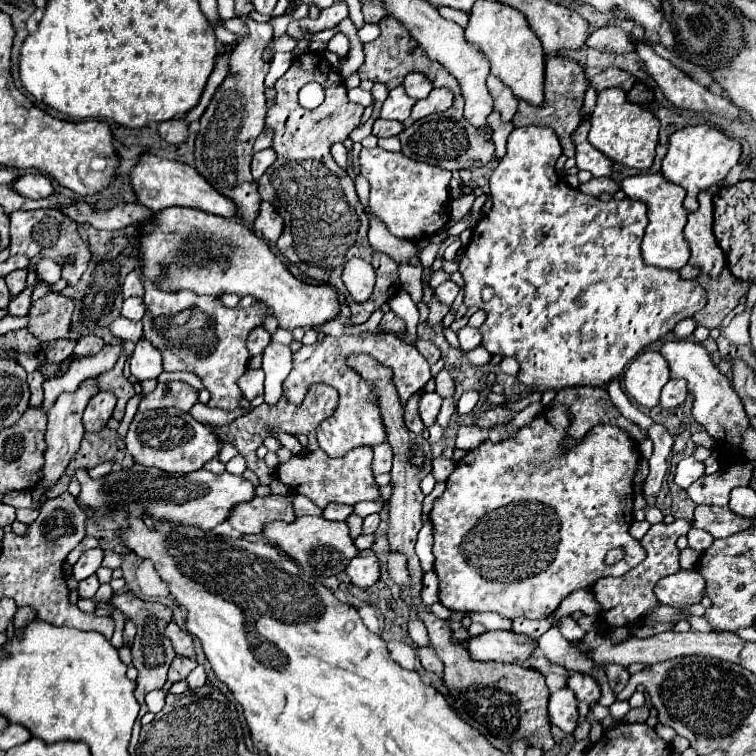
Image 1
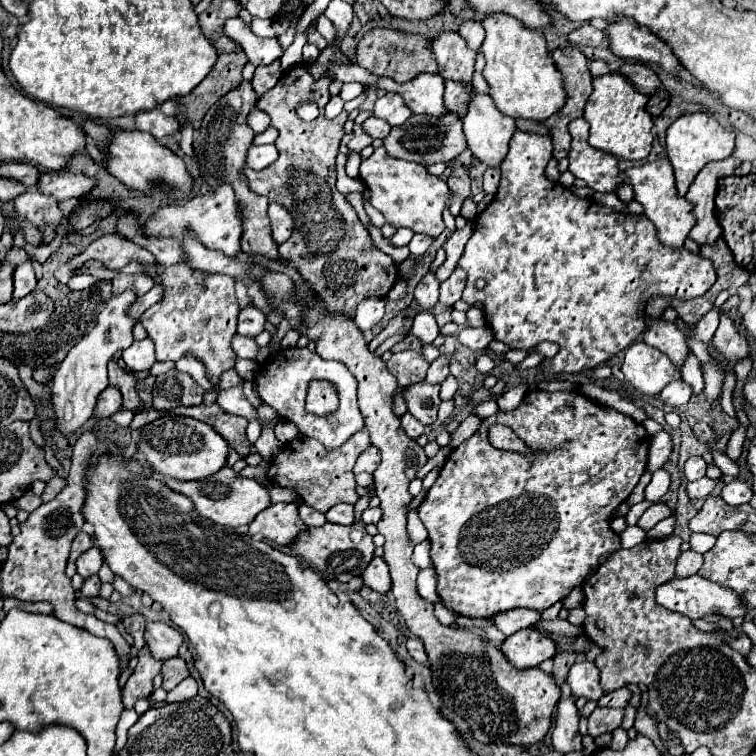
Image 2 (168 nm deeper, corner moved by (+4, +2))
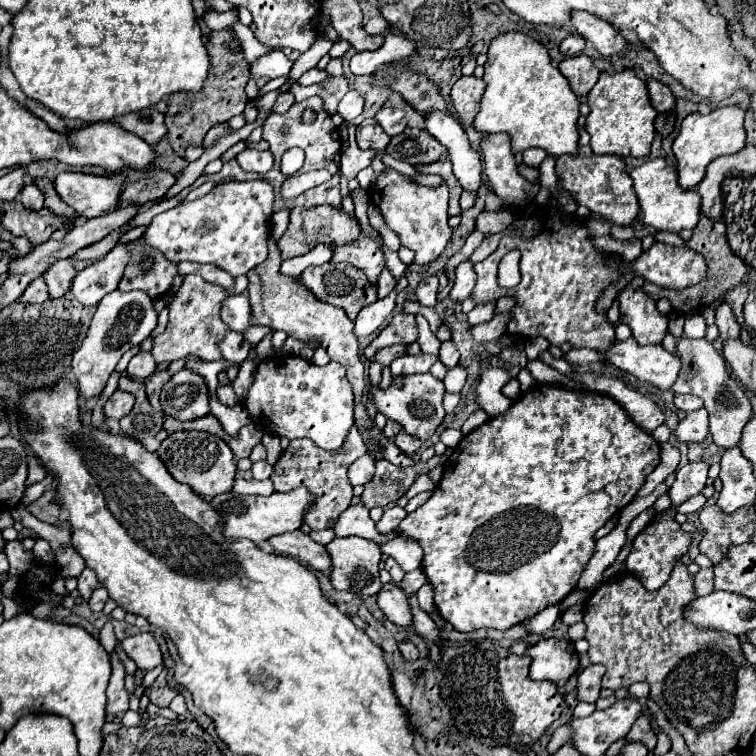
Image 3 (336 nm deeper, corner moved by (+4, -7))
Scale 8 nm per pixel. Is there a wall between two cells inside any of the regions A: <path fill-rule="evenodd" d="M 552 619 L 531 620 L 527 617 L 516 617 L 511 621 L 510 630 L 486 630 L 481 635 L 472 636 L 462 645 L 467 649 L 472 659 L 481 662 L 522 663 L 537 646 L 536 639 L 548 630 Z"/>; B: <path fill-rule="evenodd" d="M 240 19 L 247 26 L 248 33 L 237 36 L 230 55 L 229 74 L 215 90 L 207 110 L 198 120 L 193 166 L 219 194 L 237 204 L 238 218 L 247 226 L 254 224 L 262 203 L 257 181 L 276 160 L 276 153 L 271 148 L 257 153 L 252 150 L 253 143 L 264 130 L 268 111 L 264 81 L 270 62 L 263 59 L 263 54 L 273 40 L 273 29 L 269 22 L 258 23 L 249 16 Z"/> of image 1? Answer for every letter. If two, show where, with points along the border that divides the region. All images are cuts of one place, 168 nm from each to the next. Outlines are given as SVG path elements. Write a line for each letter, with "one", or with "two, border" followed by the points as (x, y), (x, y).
A: two, border (510, 630), (525, 634), (535, 640)
B: two, border (254, 152), (251, 156), (249, 169), (252, 178), (256, 182)

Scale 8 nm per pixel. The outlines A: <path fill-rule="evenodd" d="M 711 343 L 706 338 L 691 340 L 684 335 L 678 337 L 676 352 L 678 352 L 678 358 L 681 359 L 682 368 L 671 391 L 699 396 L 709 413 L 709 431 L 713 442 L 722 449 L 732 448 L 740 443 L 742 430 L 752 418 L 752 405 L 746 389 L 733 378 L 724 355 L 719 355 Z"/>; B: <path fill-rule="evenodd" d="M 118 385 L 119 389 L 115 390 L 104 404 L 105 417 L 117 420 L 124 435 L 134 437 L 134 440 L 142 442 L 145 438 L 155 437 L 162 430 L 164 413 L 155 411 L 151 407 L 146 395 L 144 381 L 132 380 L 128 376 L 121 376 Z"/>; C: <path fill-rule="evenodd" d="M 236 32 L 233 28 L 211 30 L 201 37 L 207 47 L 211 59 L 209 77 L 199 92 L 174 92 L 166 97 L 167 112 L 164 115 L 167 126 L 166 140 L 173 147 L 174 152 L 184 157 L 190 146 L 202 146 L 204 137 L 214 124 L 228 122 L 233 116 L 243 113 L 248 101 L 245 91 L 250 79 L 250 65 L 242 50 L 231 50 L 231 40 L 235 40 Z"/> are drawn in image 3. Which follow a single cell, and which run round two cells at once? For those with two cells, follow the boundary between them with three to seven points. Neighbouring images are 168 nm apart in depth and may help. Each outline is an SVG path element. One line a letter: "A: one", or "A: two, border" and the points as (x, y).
A: one
B: two, border (119, 389), (128, 391), (134, 398), (134, 402), (130, 412), (117, 420)
C: one

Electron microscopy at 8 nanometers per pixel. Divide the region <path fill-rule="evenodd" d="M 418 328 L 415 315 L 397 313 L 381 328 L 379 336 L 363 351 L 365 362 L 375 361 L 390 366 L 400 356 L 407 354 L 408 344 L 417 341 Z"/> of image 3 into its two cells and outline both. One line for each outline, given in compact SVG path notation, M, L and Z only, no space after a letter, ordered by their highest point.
M406 312L397 313L389 318L381 328L379 336L363 351L363 360L370 362L378 350L398 344L412 344L417 341L418 328L415 315Z
M405 344L388 346L388 348L378 350L375 356L371 357L371 361L378 362L381 366L387 367L400 356L405 356L405 354L407 354L407 349L408 345Z

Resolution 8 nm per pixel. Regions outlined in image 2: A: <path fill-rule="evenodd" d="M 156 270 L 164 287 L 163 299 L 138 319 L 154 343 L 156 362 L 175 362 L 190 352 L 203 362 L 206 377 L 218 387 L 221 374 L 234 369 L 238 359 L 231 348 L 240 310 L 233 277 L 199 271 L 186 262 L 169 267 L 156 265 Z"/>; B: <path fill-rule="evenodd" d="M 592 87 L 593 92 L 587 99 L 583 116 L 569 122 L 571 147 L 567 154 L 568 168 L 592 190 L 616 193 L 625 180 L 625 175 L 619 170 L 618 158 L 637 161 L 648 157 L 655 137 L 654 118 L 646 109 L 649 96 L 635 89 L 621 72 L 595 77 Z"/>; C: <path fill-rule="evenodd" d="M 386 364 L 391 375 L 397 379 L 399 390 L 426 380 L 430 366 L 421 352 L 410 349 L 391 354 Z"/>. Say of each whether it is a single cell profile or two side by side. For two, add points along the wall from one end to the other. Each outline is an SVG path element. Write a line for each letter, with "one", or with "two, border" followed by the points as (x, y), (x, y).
A: one
B: two, border (582, 116), (589, 125), (587, 141), (592, 146), (618, 157)
C: one

